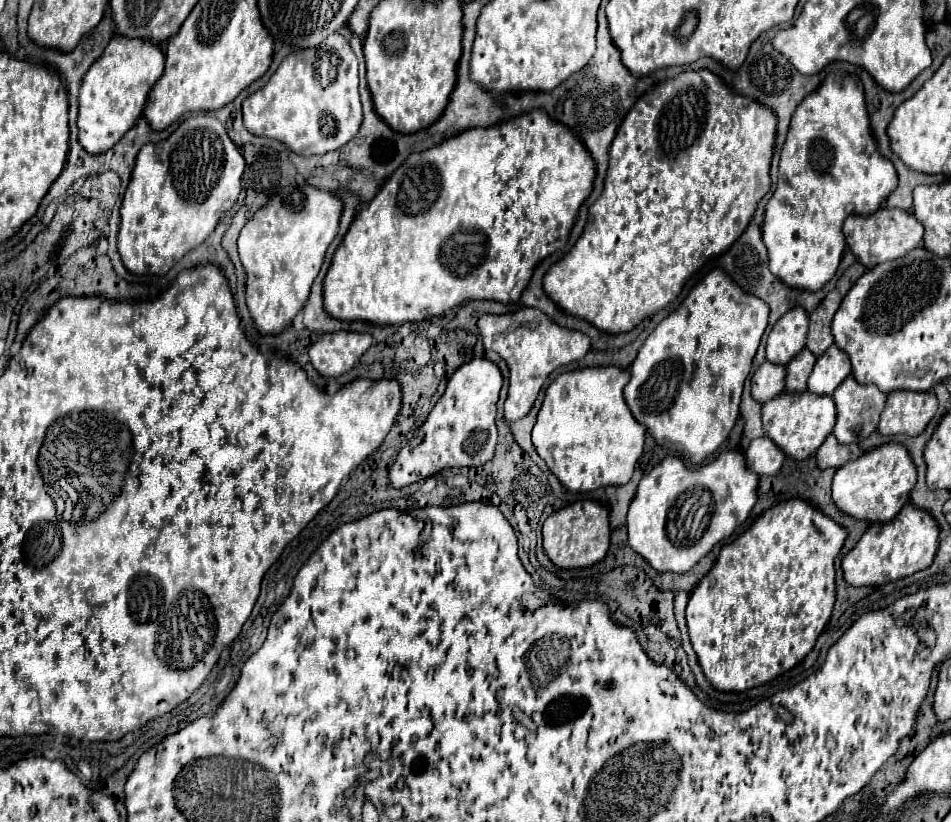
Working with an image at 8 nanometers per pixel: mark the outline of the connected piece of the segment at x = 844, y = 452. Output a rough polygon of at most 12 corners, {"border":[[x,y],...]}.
{"border":[[827,435],[817,451],[819,469],[851,461],[849,445]]}

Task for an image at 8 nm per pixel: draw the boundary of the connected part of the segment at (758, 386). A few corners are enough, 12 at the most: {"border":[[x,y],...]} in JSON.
{"border":[[765,361],[751,395],[765,403],[785,391],[785,367]]}

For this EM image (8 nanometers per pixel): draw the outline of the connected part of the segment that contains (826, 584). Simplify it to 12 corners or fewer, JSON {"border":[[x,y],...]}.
{"border":[[767,509],[687,603],[719,691],[807,657],[847,529]]}

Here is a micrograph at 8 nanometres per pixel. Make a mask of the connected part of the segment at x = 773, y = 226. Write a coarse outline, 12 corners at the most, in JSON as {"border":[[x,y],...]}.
{"border":[[827,75],[793,113],[763,243],[817,291],[841,227],[895,189],[861,79]]}

